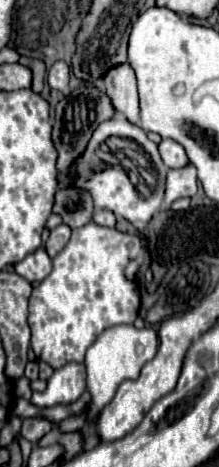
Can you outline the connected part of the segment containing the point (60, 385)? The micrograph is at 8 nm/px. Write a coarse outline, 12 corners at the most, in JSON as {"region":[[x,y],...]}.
{"region":[[65,364],[33,392],[31,404],[75,402],[85,392],[85,364]]}

